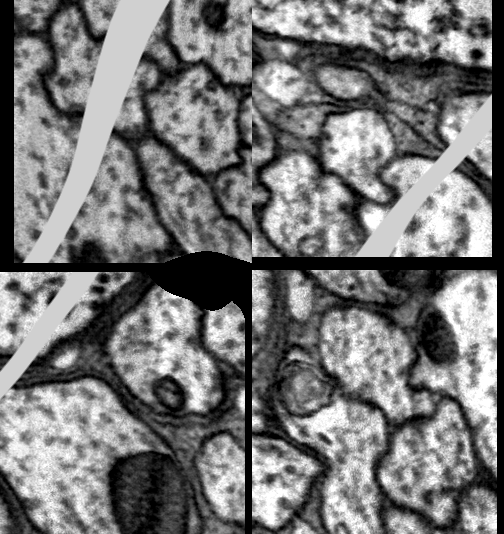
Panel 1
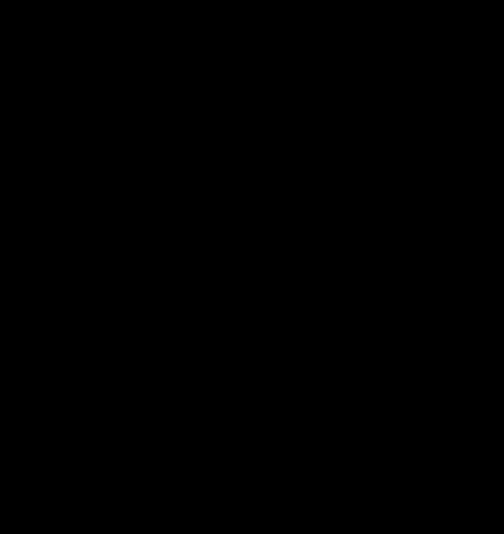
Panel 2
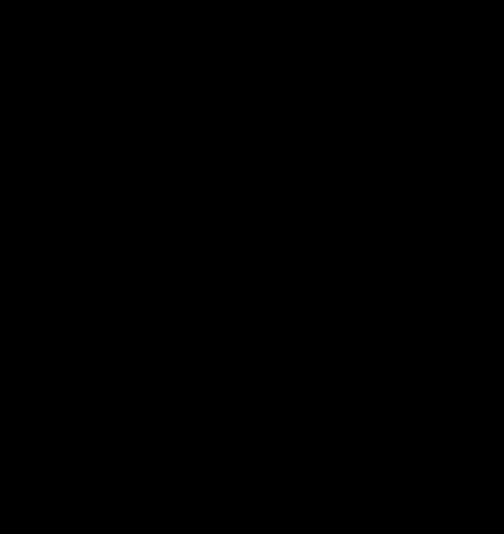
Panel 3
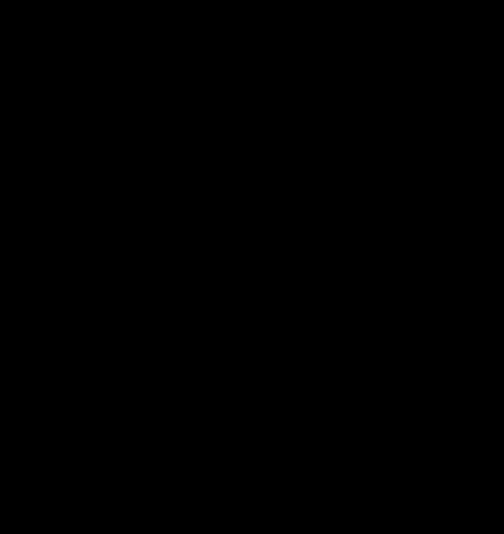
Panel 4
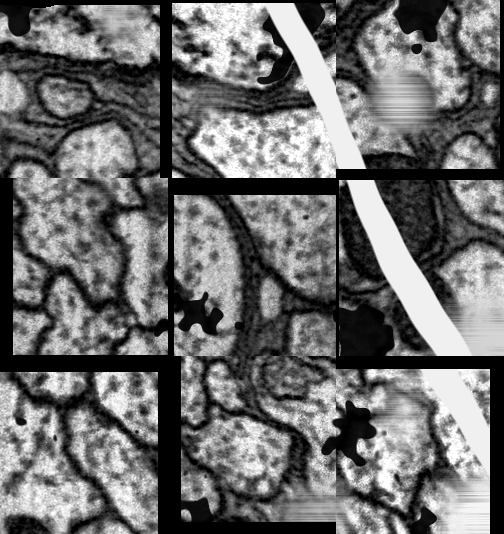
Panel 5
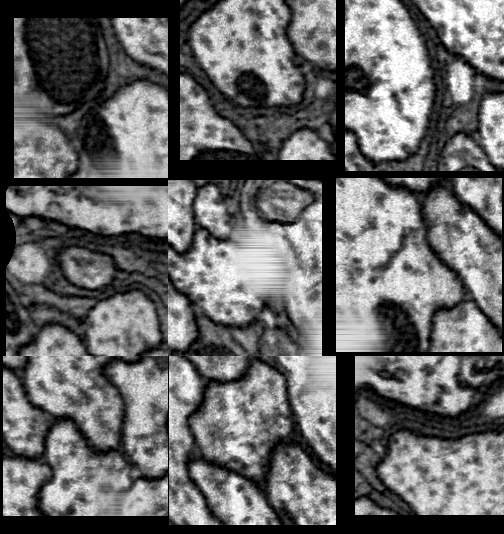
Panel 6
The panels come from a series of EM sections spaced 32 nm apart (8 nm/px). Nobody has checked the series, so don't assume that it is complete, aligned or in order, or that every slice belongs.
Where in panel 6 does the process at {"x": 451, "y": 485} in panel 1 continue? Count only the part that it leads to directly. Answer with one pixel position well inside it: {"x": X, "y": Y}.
{"x": 240, "y": 423}

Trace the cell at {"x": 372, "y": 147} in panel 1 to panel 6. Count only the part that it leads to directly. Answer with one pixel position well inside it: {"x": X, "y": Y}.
{"x": 119, "y": 329}

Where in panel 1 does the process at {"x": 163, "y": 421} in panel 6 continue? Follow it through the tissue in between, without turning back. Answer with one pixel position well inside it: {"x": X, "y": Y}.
{"x": 226, "y": 2}

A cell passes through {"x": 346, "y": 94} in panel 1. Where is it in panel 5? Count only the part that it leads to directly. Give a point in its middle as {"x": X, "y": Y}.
{"x": 64, "y": 99}

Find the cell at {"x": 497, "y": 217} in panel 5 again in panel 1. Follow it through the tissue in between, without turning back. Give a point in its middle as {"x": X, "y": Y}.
{"x": 231, "y": 477}

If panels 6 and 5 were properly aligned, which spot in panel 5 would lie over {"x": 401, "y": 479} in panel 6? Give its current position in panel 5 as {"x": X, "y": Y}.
{"x": 210, "y": 149}

